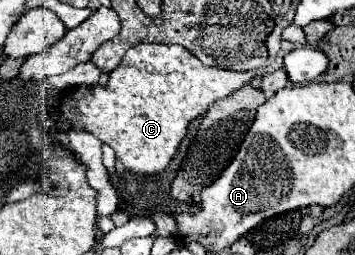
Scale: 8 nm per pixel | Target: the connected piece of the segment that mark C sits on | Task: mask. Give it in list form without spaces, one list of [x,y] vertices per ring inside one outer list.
[[[137,44],[127,50],[105,86],[67,88],[61,114],[67,124],[79,126],[109,144],[129,172],[152,176],[167,168],[187,134],[187,126],[203,116],[209,104],[243,88],[253,76],[255,72],[209,68],[177,44]]]

